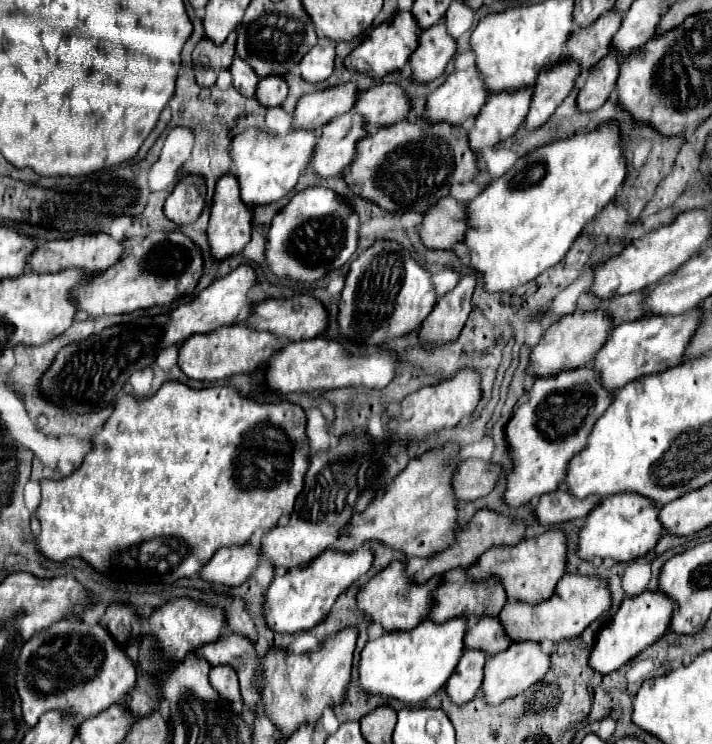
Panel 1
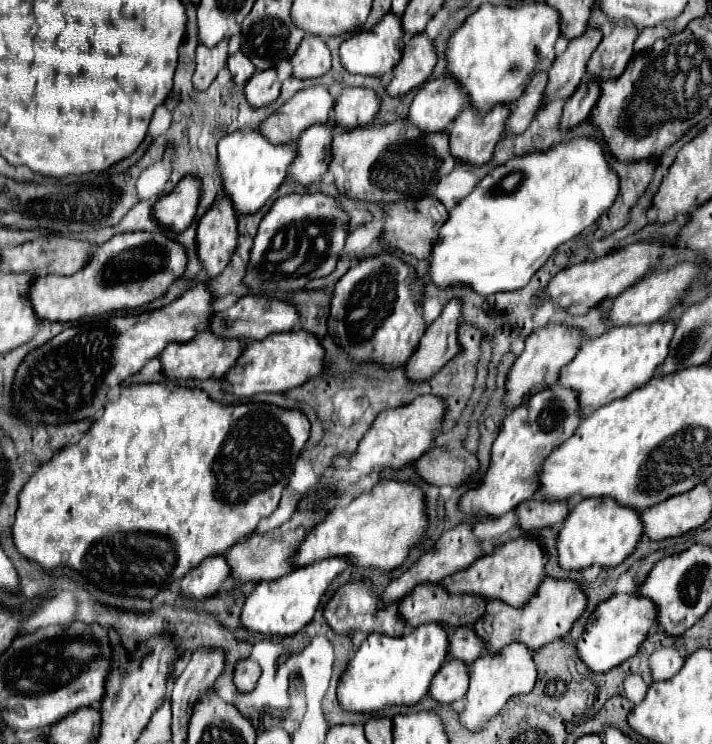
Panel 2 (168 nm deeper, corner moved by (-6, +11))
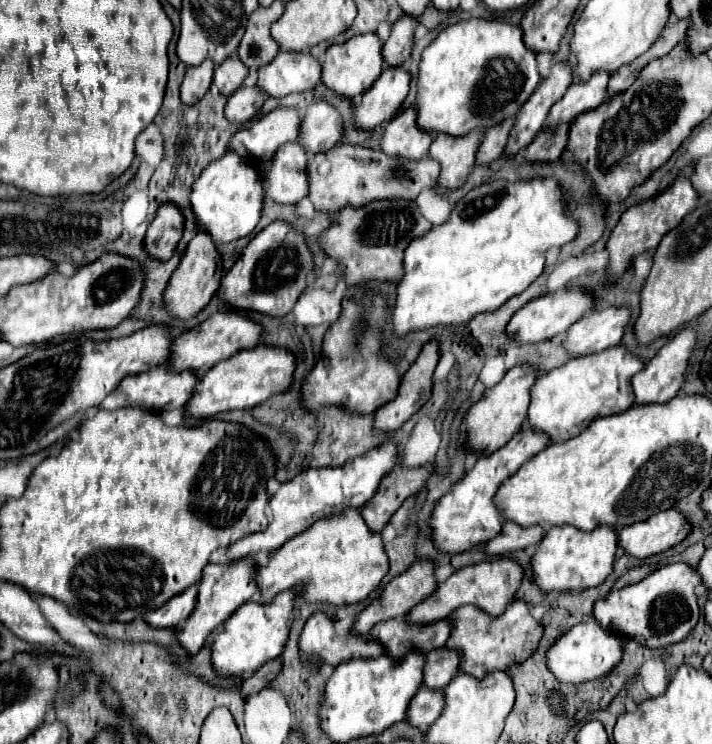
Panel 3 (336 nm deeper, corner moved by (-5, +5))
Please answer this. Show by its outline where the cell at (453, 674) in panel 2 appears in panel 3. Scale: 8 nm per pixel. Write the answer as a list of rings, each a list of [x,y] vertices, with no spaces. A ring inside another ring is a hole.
[[[423,686],[411,700],[411,706],[407,710],[407,720],[409,720],[409,724],[413,724],[417,728],[429,728],[431,722],[435,722],[435,718],[439,718],[443,708],[445,708],[443,690]]]

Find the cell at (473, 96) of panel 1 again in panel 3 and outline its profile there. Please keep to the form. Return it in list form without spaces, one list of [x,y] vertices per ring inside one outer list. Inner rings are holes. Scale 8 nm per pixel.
[[[411,106],[399,112],[385,128],[383,140],[379,148],[391,156],[405,156],[405,158],[425,158],[429,154],[429,146],[433,136],[427,130],[417,126],[417,108]]]

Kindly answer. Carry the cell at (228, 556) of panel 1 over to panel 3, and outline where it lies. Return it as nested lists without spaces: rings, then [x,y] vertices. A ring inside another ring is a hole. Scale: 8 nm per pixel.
[[[189,586],[187,590],[183,590],[181,594],[177,594],[175,598],[171,598],[167,604],[163,604],[157,610],[151,610],[145,614],[145,622],[149,622],[151,626],[171,626],[171,628],[181,628],[185,624],[185,620],[193,614],[195,604],[197,604],[197,594],[199,594],[199,586]]]

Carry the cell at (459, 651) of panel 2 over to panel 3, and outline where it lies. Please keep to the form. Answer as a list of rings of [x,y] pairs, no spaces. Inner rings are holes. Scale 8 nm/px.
[[[439,648],[431,650],[427,654],[425,662],[425,674],[423,674],[423,684],[429,688],[445,688],[447,682],[451,682],[461,668],[461,654],[449,648]]]

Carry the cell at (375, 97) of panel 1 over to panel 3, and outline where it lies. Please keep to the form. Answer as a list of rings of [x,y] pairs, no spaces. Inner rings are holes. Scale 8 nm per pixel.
[[[317,102],[307,108],[301,122],[301,142],[307,152],[331,150],[345,134],[339,110],[329,102]]]

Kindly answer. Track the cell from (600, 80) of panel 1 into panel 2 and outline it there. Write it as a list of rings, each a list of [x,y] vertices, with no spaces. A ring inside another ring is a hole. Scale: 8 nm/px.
[[[588,80],[588,82],[580,84],[578,90],[564,104],[564,112],[562,112],[562,118],[560,118],[560,130],[568,132],[576,124],[588,120],[590,110],[594,108],[598,96],[600,96],[598,80]]]

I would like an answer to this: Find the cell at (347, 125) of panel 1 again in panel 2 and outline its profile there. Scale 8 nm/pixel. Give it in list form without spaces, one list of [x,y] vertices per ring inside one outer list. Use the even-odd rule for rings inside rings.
[[[316,124],[308,130],[304,130],[296,144],[296,158],[288,166],[288,178],[310,186],[312,182],[320,180],[320,176],[326,172],[330,162],[330,144],[332,144],[334,126],[328,124]]]

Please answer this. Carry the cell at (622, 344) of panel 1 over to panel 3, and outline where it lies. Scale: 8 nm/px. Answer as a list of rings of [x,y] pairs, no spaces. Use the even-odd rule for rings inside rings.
[[[623,344],[611,346],[611,350],[603,350],[599,354],[571,358],[567,364],[537,378],[531,390],[529,424],[537,430],[547,432],[553,442],[575,438],[597,416],[619,414],[633,406],[635,394],[631,390],[631,378],[633,374],[643,370],[643,366],[643,358],[629,352]]]

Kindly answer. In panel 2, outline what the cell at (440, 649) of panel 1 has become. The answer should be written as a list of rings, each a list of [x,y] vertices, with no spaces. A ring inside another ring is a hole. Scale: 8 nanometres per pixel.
[[[422,624],[400,638],[370,634],[354,658],[348,662],[338,682],[338,702],[342,710],[366,714],[386,706],[410,706],[426,696],[432,676],[448,654],[446,630],[440,624]]]

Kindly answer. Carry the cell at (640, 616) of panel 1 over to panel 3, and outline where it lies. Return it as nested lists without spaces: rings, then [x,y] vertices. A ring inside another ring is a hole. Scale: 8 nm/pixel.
[[[589,618],[587,622],[573,626],[547,652],[547,664],[551,666],[551,672],[555,674],[555,678],[559,678],[561,682],[571,682],[571,684],[607,676],[621,662],[621,658],[623,658],[621,638],[615,632],[601,628],[601,624],[595,618]]]

